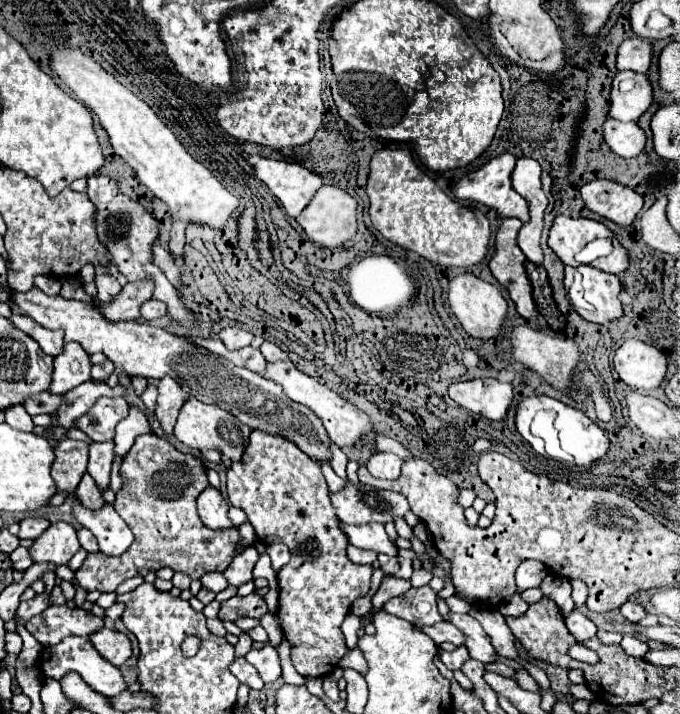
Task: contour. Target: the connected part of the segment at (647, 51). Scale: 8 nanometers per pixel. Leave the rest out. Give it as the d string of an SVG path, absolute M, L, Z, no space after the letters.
M628 38L618 48L618 70L632 70L632 72L648 72L652 60L652 46L648 40L642 38Z

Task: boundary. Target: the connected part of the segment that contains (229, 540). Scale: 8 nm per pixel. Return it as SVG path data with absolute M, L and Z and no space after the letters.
M142 434L136 438L128 456L122 460L120 476L124 480L124 486L116 496L114 508L121 518L126 520L126 524L132 524L134 542L128 548L128 552L124 552L122 556L116 556L116 558L102 556L98 552L88 554L82 568L76 572L76 580L80 582L80 586L86 592L92 592L92 590L114 592L120 582L124 582L132 576L146 576L148 572L156 572L164 566L170 566L174 572L184 572L196 580L202 578L206 572L224 572L228 568L232 556L236 554L234 552L234 544L238 540L236 528L226 530L226 532L210 532L210 528L204 528L204 524L200 522L200 516L196 512L196 498L208 486L206 466L204 466L202 458L192 456L192 454L182 454L172 442L168 442L162 436Z

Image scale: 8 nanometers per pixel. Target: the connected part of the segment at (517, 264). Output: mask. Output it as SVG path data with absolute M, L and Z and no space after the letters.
M518 218L502 220L496 232L496 252L490 260L490 272L510 292L518 314L528 320L532 316L538 316L538 310L532 300L532 286L524 268L526 256L522 256L522 250L516 244L516 234L520 226L522 222Z

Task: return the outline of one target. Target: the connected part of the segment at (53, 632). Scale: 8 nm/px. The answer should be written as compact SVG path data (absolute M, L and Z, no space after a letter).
M50 606L42 614L30 618L26 628L44 646L54 646L66 636L90 636L104 626L104 620L82 608Z

